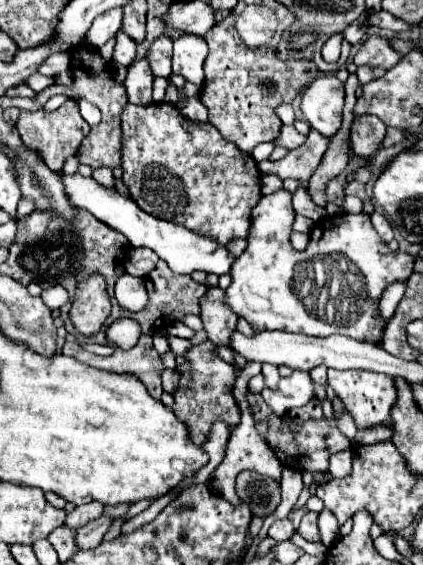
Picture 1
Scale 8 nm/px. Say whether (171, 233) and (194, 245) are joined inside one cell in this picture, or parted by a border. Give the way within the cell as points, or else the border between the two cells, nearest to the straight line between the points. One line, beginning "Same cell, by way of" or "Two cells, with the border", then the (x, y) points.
Same cell, by way of (183, 241)

